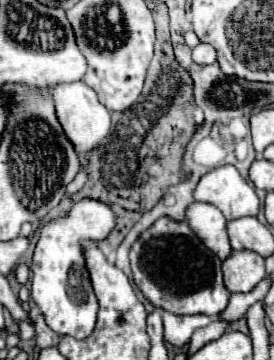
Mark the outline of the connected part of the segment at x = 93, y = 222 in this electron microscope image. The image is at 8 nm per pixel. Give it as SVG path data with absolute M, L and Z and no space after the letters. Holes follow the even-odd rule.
M83 198L65 214L41 228L35 254L33 254L33 280L31 280L31 296L39 310L43 312L47 324L57 334L67 334L73 338L87 338L93 332L97 320L97 298L91 288L91 280L85 276L85 258L83 258L83 242L87 240L105 240L115 228L117 216L109 204L93 198ZM79 270L79 276L73 272Z

